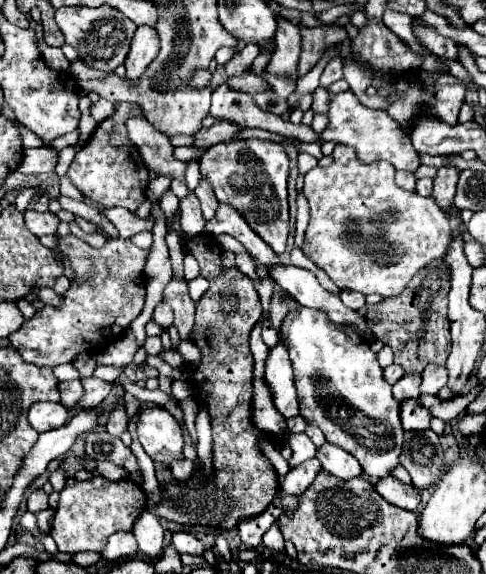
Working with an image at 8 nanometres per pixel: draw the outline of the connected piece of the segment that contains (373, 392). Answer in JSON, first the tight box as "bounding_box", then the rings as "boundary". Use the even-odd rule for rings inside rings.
{"bounding_box":[281,305,403,477],"boundary":[[[301,305],[285,315],[281,339],[285,339],[293,363],[301,417],[319,427],[329,443],[355,455],[369,477],[387,477],[399,465],[403,427],[399,403],[393,399],[391,385],[385,383],[383,369],[367,341],[349,327],[335,325],[323,311]]]}

